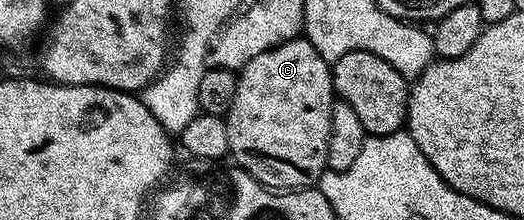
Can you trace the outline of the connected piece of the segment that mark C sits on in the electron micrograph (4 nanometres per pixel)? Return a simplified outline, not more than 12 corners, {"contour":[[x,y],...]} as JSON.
{"contour":[[254,56],[226,116],[239,169],[283,192],[328,169],[330,63]]}

